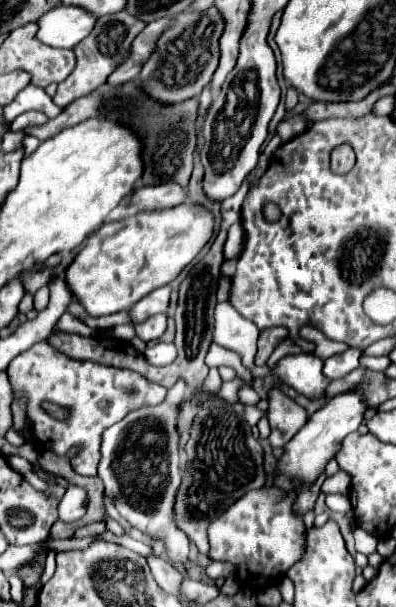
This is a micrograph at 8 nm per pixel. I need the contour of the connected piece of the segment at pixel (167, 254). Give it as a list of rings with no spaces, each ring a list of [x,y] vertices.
[[[189,203],[105,223],[79,247],[73,263],[65,269],[65,281],[75,301],[91,317],[127,311],[153,289],[171,283],[195,259],[211,233],[213,215]]]

